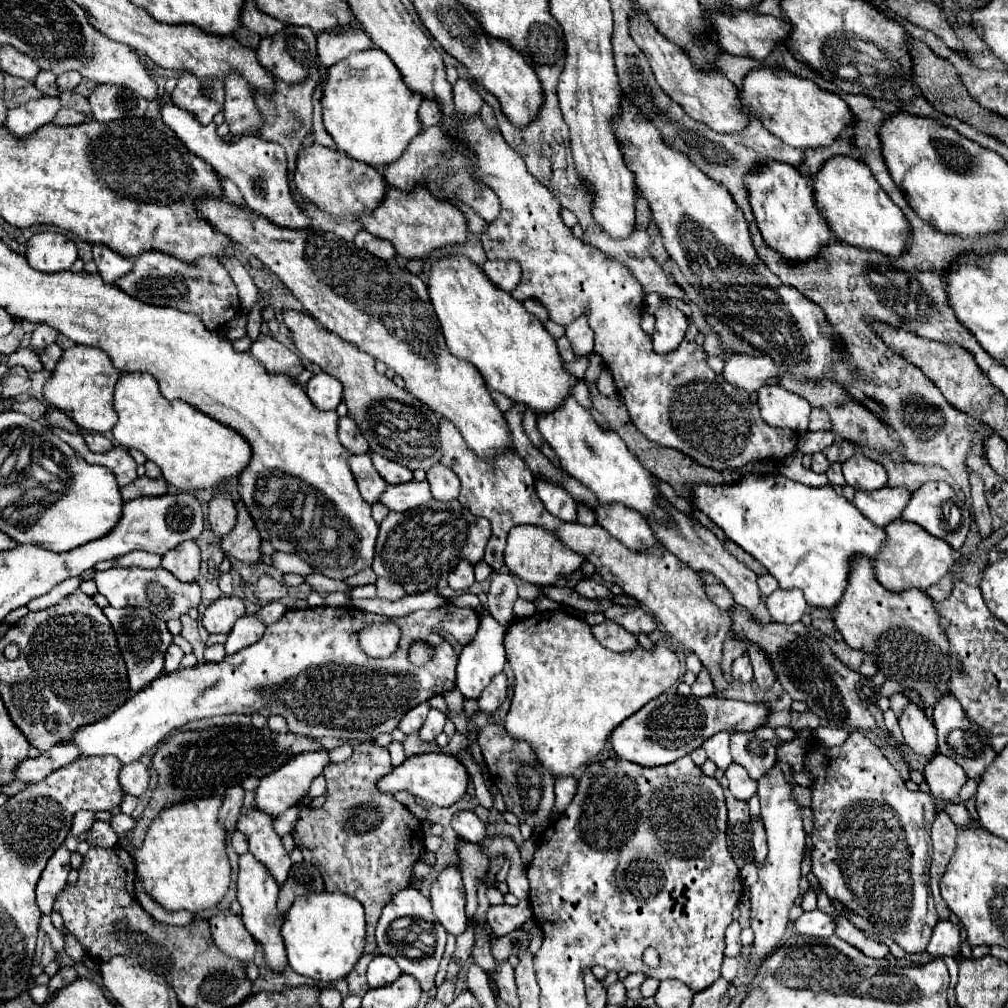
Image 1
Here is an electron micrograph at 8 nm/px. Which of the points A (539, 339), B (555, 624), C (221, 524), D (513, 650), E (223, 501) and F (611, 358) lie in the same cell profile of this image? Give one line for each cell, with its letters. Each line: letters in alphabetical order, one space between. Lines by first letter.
A
B D
C E
F

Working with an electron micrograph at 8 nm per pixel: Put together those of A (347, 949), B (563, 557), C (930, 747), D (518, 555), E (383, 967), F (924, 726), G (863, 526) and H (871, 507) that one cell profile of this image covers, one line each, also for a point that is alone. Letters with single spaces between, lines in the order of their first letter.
A
B D
C F
E
G
H

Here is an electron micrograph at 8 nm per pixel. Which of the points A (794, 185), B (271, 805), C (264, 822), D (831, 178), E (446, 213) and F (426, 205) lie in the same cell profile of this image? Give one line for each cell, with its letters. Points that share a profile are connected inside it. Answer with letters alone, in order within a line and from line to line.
A
B
C
D
E F

